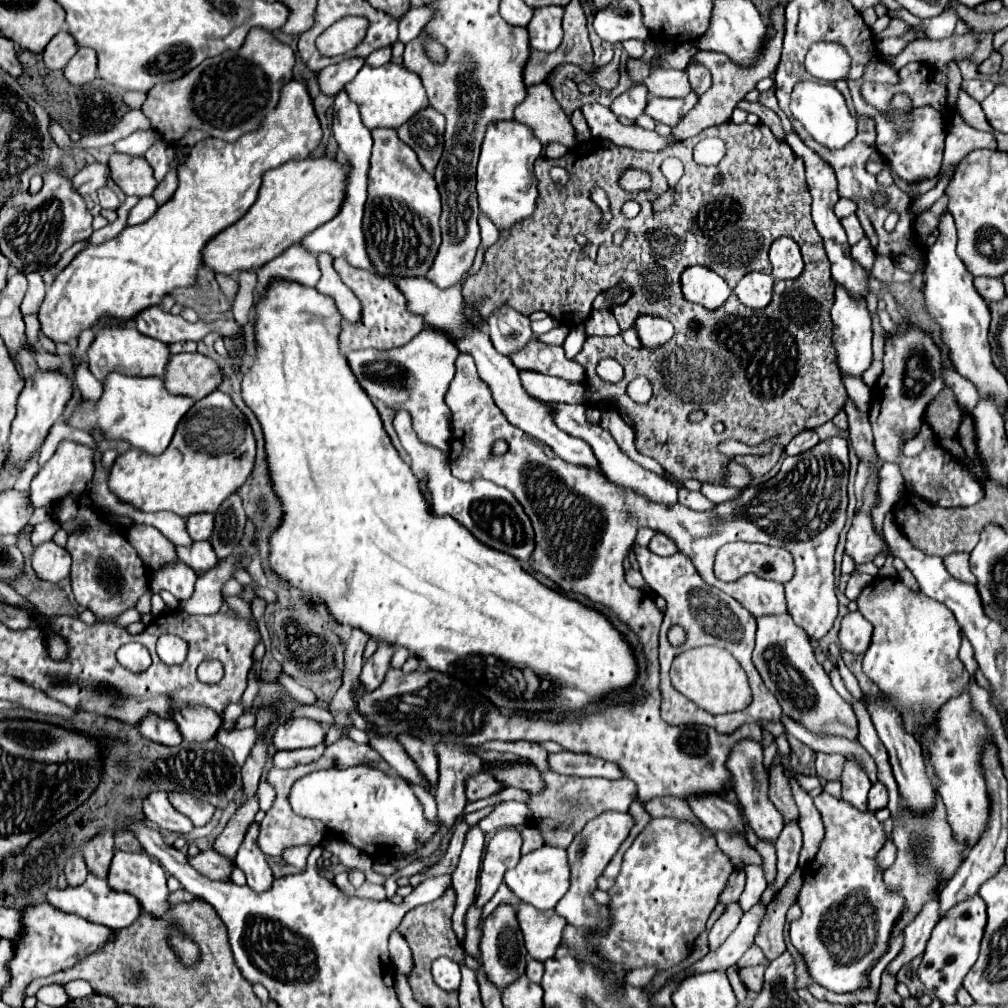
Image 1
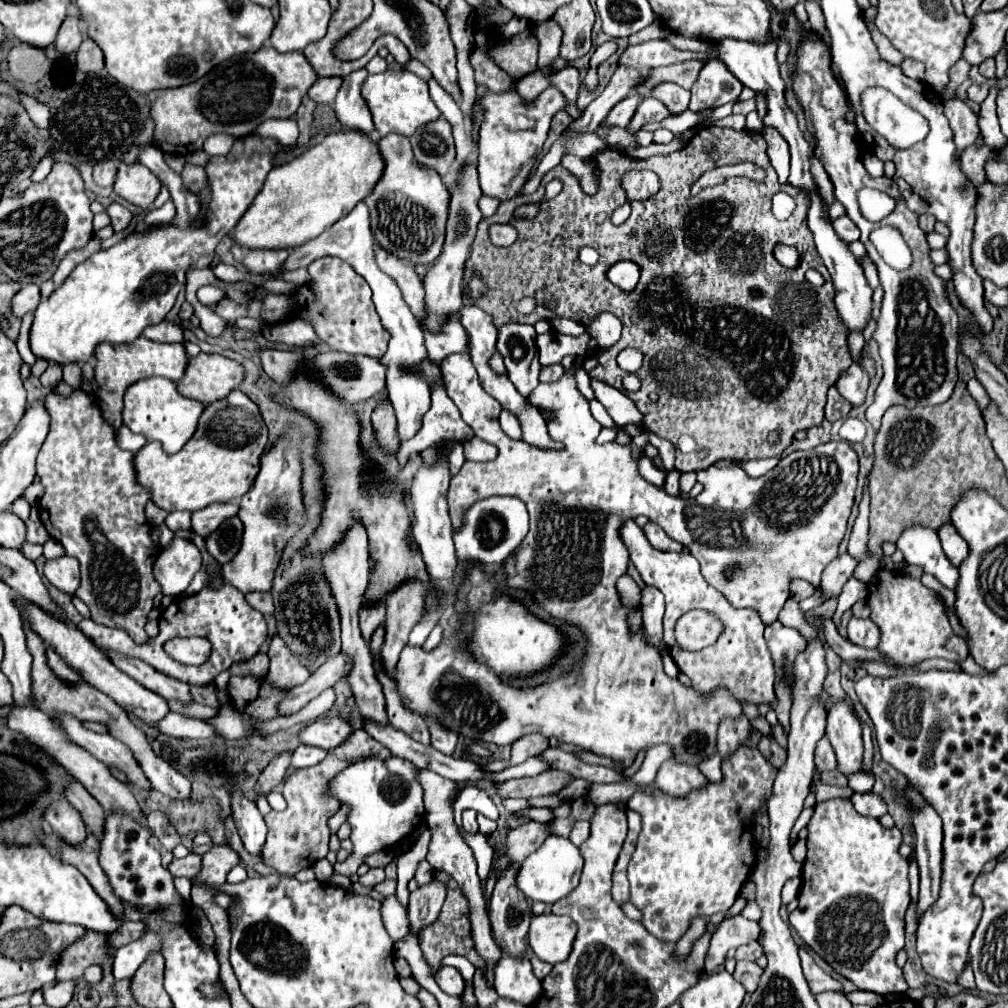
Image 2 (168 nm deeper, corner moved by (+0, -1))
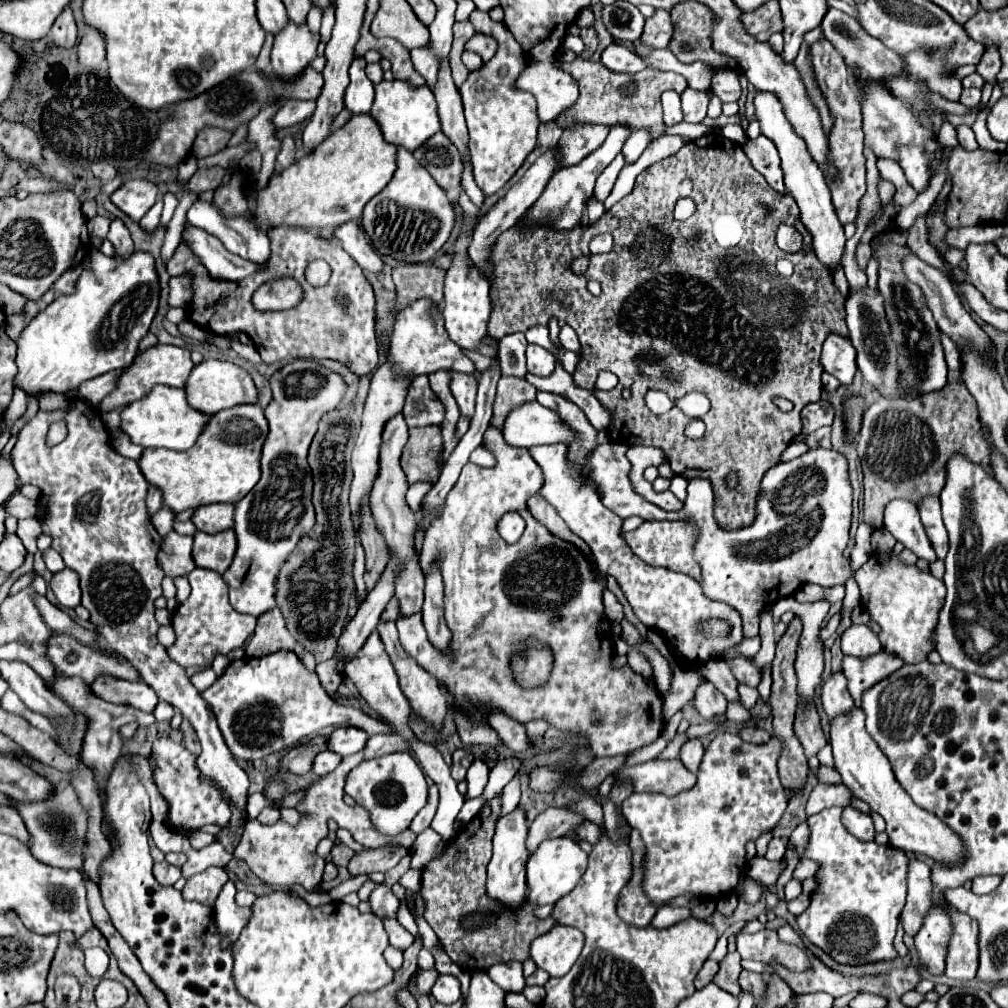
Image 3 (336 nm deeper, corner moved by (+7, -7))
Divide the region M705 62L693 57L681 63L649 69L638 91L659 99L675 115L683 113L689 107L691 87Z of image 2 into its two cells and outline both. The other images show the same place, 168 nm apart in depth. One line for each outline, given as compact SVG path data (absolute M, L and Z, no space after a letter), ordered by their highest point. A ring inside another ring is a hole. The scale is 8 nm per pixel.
M693 59L673 63L667 66L661 66L649 69L644 84L639 88L641 94L648 94L649 90L663 82L671 82L680 85L680 87L691 90L693 82L704 67L705 60Z
M663 82L649 90L647 95L662 101L676 115L688 109L691 90L680 87L676 83Z

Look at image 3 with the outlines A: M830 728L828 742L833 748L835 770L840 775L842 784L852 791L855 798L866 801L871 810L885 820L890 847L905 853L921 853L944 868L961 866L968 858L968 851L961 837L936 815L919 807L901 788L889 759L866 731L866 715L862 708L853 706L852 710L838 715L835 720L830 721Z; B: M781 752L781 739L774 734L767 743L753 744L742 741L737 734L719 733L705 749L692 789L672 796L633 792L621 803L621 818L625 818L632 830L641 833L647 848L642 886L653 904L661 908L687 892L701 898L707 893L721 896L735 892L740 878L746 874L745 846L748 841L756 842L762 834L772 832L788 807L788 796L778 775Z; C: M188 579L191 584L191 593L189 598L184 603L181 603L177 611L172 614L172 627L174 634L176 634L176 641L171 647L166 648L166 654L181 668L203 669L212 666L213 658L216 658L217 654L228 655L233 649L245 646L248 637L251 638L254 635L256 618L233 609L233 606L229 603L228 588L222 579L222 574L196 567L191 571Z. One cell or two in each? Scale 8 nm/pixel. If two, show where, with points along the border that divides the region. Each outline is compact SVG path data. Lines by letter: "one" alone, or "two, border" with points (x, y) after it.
A: one
B: one
C: one

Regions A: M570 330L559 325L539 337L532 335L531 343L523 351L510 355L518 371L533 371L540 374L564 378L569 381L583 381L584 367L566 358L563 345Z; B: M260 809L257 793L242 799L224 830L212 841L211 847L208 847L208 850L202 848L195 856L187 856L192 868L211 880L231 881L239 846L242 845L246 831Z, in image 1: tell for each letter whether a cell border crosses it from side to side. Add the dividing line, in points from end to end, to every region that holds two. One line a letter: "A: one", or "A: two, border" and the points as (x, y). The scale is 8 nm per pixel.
A: two, border (538, 337), (544, 344), (562, 347)
B: two, border (211, 846), (222, 855), (234, 863)

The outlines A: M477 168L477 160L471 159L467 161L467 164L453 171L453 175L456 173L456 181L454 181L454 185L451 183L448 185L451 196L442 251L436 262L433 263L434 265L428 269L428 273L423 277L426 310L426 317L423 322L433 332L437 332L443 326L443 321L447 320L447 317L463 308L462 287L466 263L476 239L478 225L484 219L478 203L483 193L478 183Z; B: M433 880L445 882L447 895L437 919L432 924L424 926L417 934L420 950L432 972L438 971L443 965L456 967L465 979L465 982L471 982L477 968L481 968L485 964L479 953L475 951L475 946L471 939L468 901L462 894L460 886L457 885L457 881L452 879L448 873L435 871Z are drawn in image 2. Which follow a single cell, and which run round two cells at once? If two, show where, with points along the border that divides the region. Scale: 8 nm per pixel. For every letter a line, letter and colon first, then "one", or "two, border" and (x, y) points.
A: one
B: two, border (443, 964), (441, 961), (446, 956), (457, 954), (464, 956), (476, 968)

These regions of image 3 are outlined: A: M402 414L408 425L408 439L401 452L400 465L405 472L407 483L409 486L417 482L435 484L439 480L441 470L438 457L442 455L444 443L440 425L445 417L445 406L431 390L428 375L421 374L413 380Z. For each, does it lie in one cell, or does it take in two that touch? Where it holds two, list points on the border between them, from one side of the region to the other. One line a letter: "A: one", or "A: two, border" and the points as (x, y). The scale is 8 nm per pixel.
A: two, border (439, 426), (428, 424), (408, 428)

